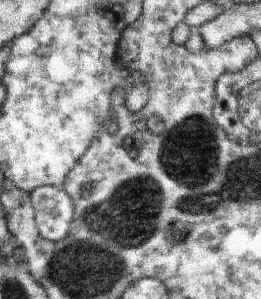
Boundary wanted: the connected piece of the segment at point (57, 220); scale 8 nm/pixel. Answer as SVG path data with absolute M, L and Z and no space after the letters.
M45 184L29 194L39 235L50 242L62 240L73 219L73 204L65 189Z

